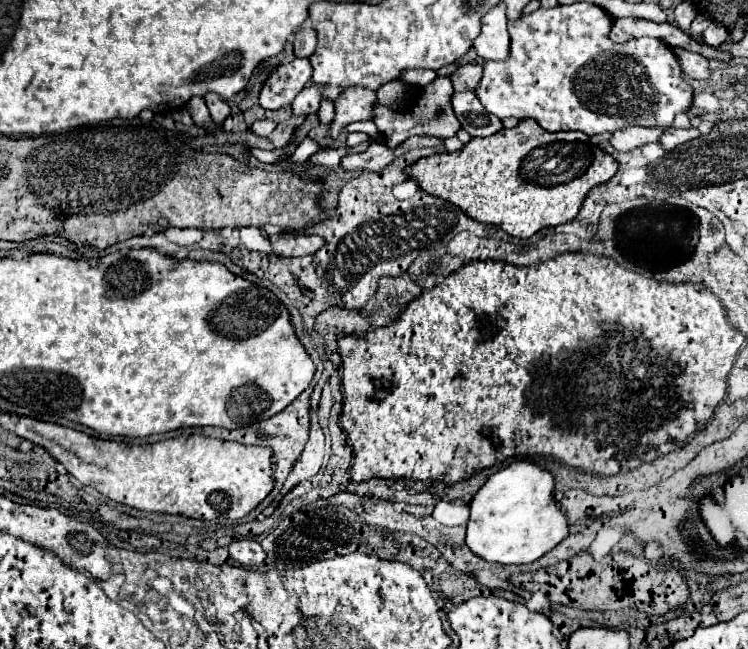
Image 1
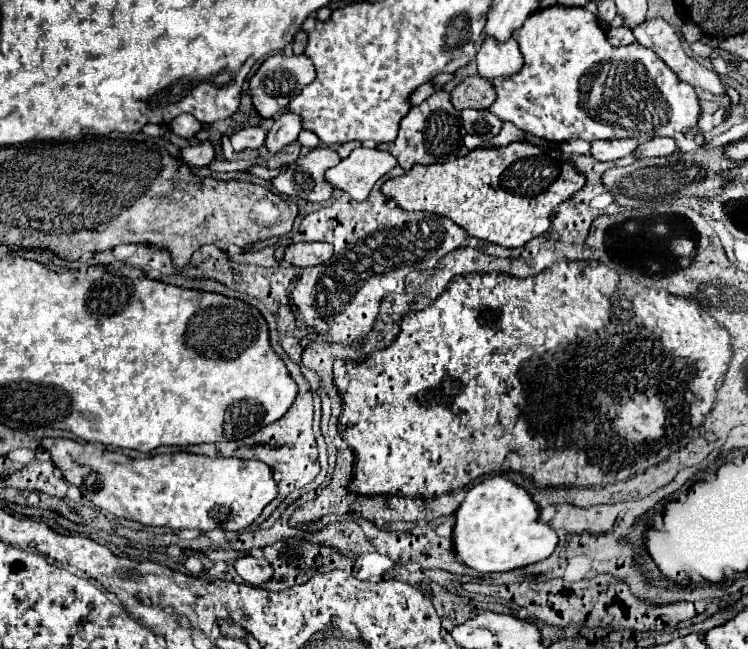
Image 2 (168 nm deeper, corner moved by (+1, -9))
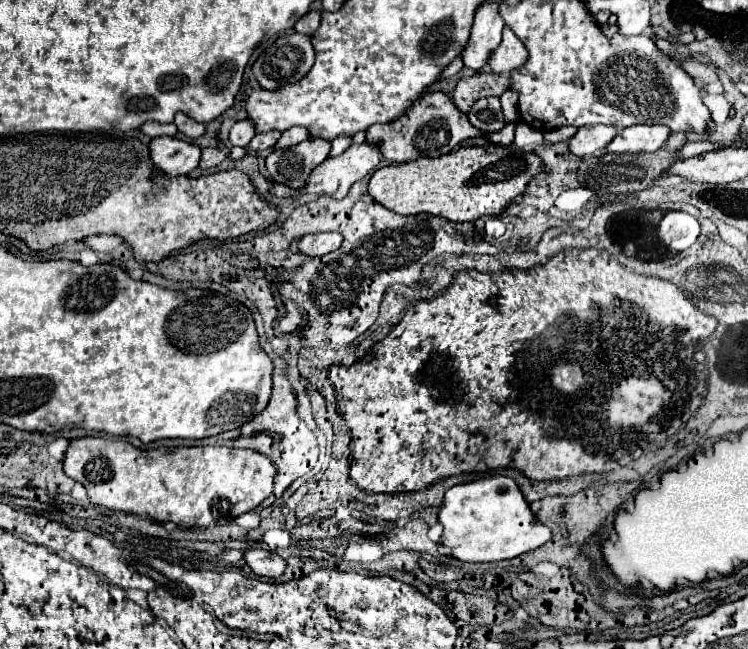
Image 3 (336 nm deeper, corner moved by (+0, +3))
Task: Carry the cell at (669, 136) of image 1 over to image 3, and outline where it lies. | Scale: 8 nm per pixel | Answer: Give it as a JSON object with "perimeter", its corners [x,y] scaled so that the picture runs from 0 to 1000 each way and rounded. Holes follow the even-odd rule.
{"perimeter":[[[845,194],[834,197],[824,206],[824,213],[813,222],[813,234],[837,234],[837,237],[853,237],[853,234],[877,234],[882,231],[890,216],[896,213],[896,197],[885,194]]]}

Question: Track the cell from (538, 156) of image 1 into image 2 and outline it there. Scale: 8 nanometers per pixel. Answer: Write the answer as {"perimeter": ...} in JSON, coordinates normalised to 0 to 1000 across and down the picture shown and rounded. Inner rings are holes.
{"perimeter":[[[686,219],[672,228],[638,228],[630,231],[624,240],[598,253],[555,253],[539,271],[512,280],[509,299],[544,327],[579,327],[587,333],[598,333],[627,364],[678,382],[694,382],[710,367],[718,367],[726,357],[731,357],[737,345],[737,330],[745,320],[745,314],[761,308],[761,302],[766,302],[766,296],[771,296],[779,287],[782,271],[766,262],[766,253],[761,253],[745,228],[723,231],[707,219]]]}

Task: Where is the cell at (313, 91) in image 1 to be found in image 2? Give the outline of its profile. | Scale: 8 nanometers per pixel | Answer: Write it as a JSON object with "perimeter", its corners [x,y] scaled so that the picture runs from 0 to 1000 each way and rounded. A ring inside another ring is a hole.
{"perimeter":[[[378,173],[368,182],[365,194],[357,203],[354,213],[354,228],[368,237],[373,231],[378,231],[384,222],[397,216],[397,206],[402,200],[402,185],[397,185],[397,179],[392,179],[389,173]]]}

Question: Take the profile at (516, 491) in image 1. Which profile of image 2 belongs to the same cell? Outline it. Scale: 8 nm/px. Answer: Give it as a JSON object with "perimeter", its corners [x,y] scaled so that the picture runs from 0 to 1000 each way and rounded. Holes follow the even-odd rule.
{"perimeter":[[[659,733],[632,749],[608,789],[606,851],[638,881],[678,881],[723,866],[745,841],[745,823],[721,804],[721,786],[705,755],[672,733]]]}

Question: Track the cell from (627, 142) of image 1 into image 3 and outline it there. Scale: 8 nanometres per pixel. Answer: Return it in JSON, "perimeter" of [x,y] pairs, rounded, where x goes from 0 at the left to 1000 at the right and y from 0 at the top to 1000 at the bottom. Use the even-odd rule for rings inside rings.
{"perimeter":[[[783,194],[783,197],[773,197],[770,210],[765,210],[765,216],[762,216],[762,234],[767,234],[770,240],[791,237],[799,228],[813,225],[816,216],[821,216],[824,206],[826,203],[824,203],[821,194]]]}

